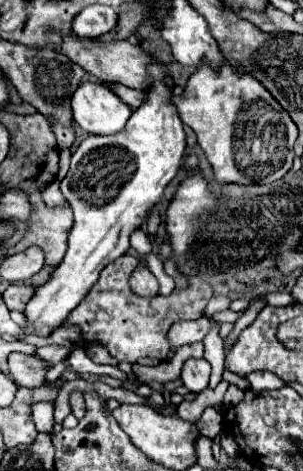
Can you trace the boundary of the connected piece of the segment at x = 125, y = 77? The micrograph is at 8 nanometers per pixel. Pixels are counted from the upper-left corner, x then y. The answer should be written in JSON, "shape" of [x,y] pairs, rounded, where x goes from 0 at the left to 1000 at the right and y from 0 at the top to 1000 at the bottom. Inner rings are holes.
{"shape":[[[224,70],[224,74],[211,74],[205,91],[191,100],[178,100],[178,108],[198,108],[224,125],[238,125],[238,134],[264,138],[284,155],[323,163],[330,172],[376,172],[376,176],[403,176],[436,189],[488,185],[482,138],[488,138],[488,130],[502,130],[502,121],[488,113],[475,113],[455,96],[429,96],[422,87],[343,91],[323,83],[284,83],[284,79],[257,79],[251,70]]]}

